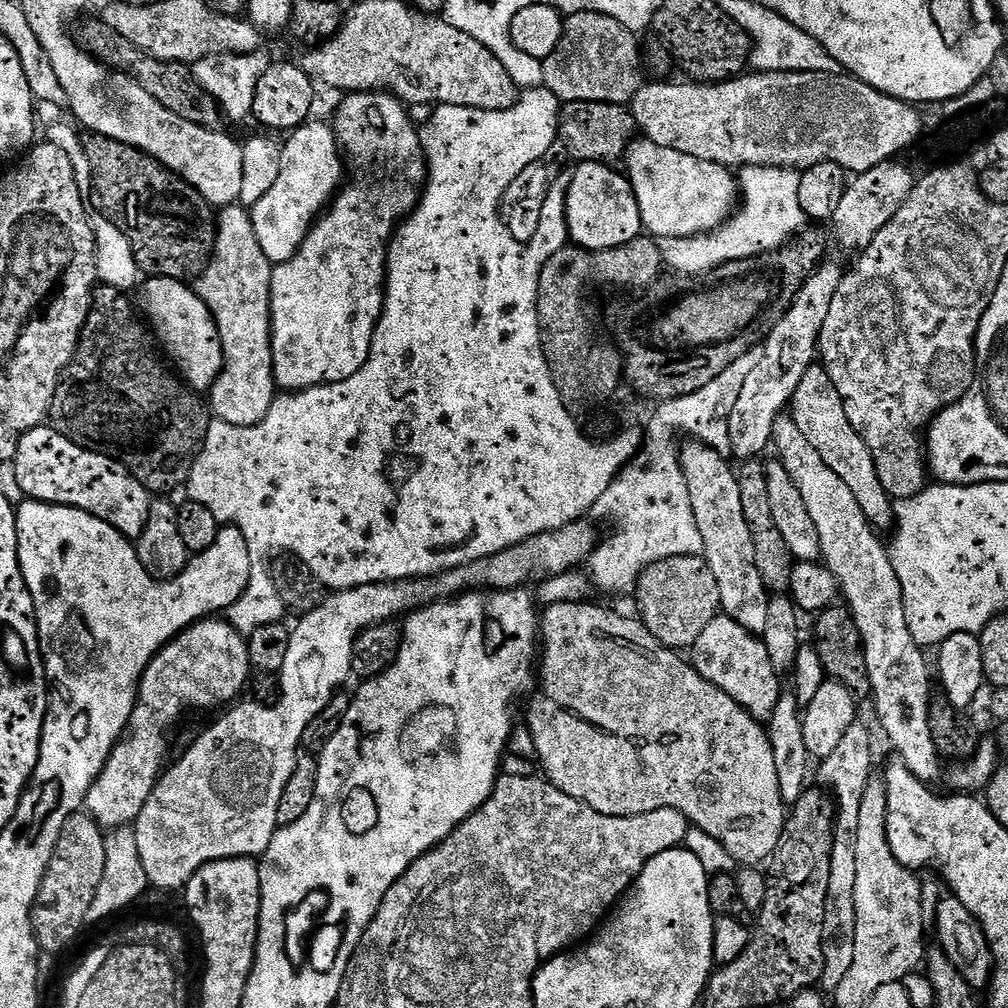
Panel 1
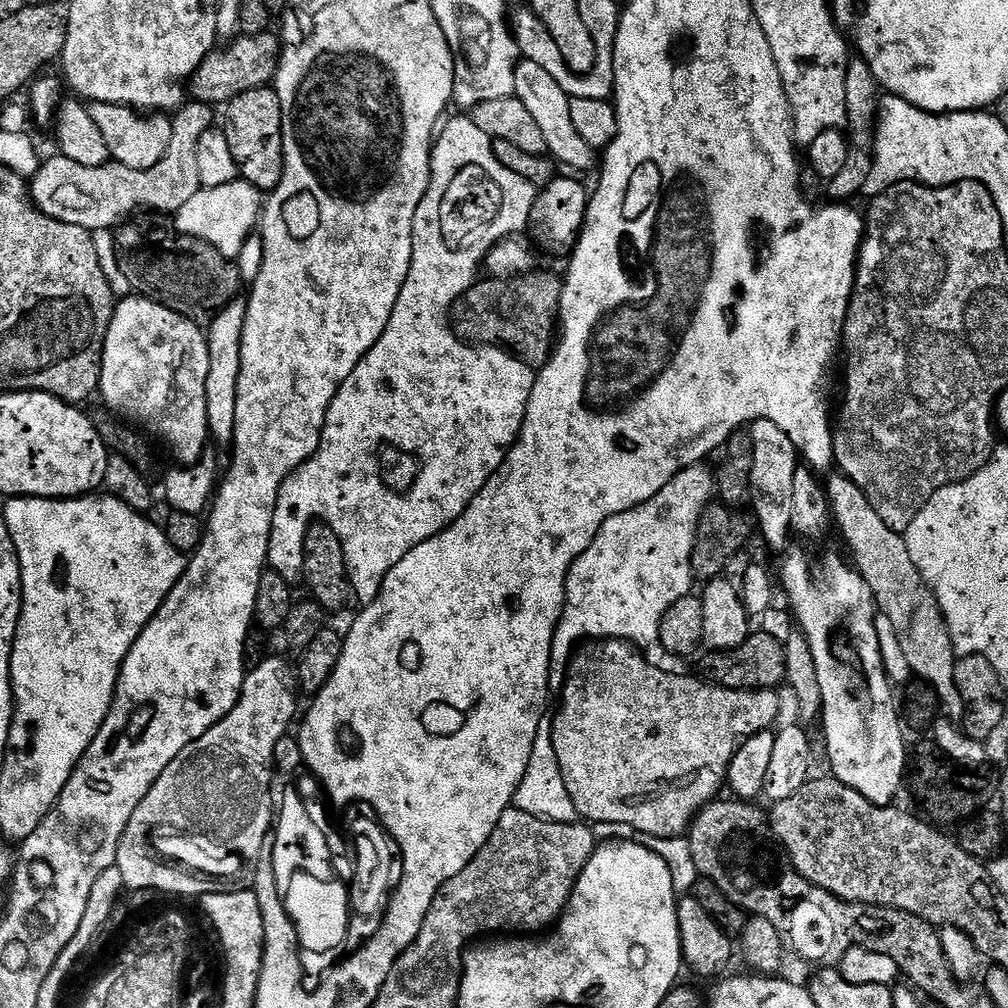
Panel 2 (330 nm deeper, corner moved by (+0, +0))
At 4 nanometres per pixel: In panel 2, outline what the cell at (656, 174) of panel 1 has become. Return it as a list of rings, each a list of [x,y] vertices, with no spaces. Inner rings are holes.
[[[521,59],[515,70],[515,92],[516,98],[522,102],[526,110],[533,115],[534,122],[542,129],[542,136],[546,140],[548,152],[553,159],[559,160],[582,172],[597,167],[598,154],[581,136],[577,133],[570,118],[571,97],[562,90],[558,82],[551,78],[546,70],[538,62],[530,62]]]

